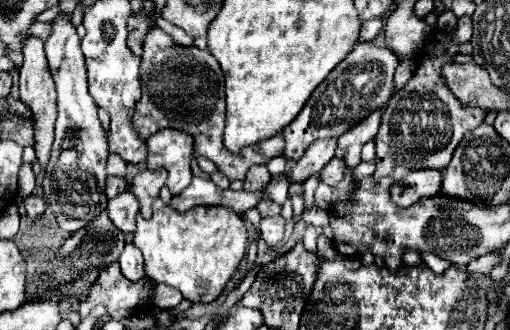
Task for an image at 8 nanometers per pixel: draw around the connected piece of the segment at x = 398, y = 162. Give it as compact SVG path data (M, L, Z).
M460 17L458 25L452 31L434 31L432 41L436 47L424 47L416 61L416 71L412 79L392 95L388 107L382 111L382 123L376 143L376 171L374 179L390 177L394 181L402 179L408 171L414 169L444 169L456 145L462 141L468 129L476 129L488 111L482 107L474 107L470 103L462 103L446 85L442 75L442 67L446 63L454 63L454 55L458 47L472 37L472 19Z

